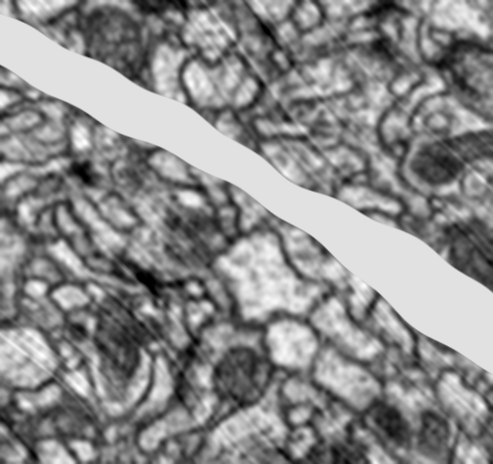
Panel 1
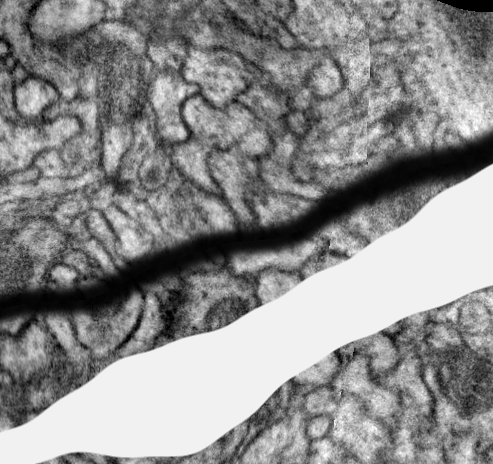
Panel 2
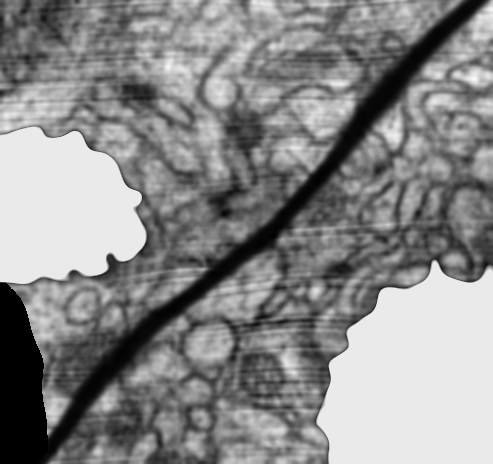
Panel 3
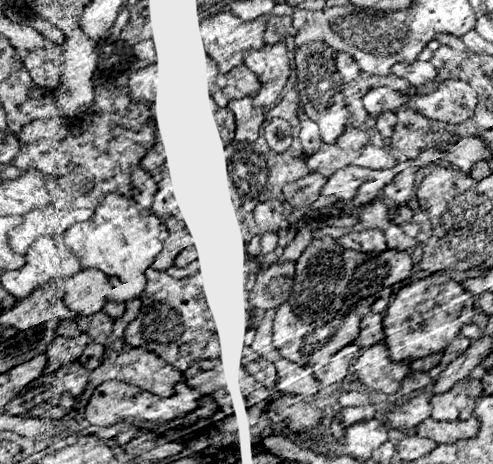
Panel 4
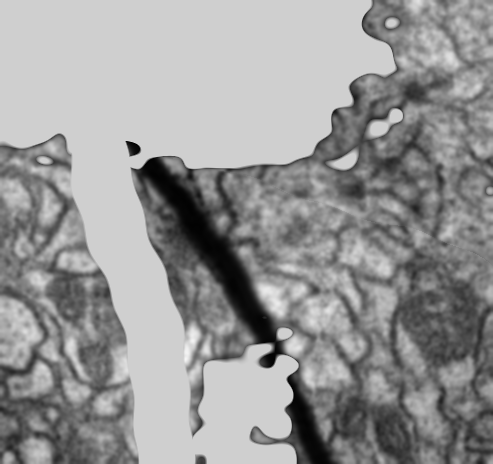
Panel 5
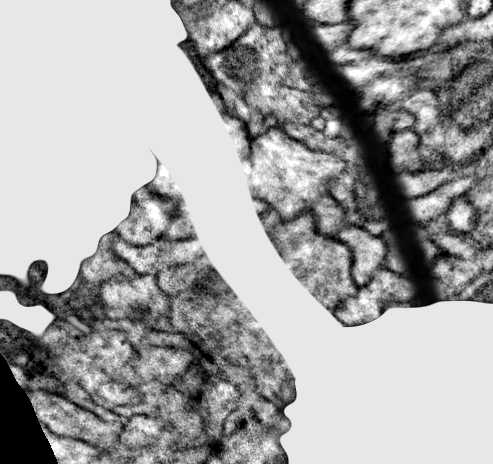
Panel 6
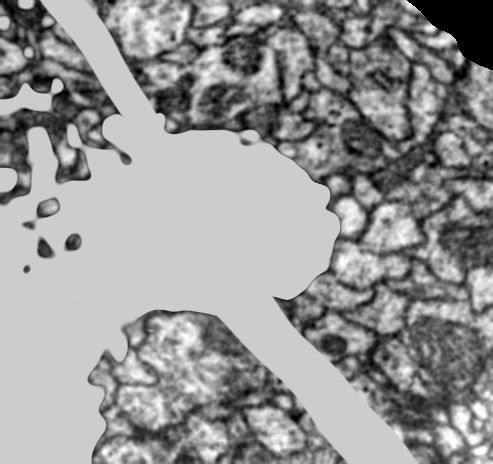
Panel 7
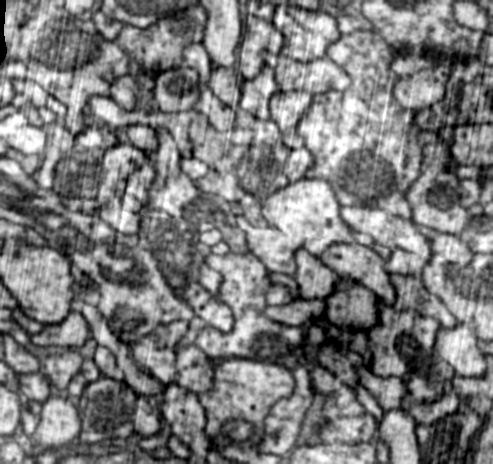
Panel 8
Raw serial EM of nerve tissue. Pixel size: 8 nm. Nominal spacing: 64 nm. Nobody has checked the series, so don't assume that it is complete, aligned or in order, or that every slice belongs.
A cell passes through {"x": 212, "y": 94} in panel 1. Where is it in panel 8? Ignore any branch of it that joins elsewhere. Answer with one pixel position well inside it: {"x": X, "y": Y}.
{"x": 315, "y": 78}

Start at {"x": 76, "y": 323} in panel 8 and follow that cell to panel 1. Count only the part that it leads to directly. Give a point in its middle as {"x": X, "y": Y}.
{"x": 33, "y": 401}

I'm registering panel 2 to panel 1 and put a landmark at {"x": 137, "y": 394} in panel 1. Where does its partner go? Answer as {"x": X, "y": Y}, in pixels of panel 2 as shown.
{"x": 123, "y": 333}

